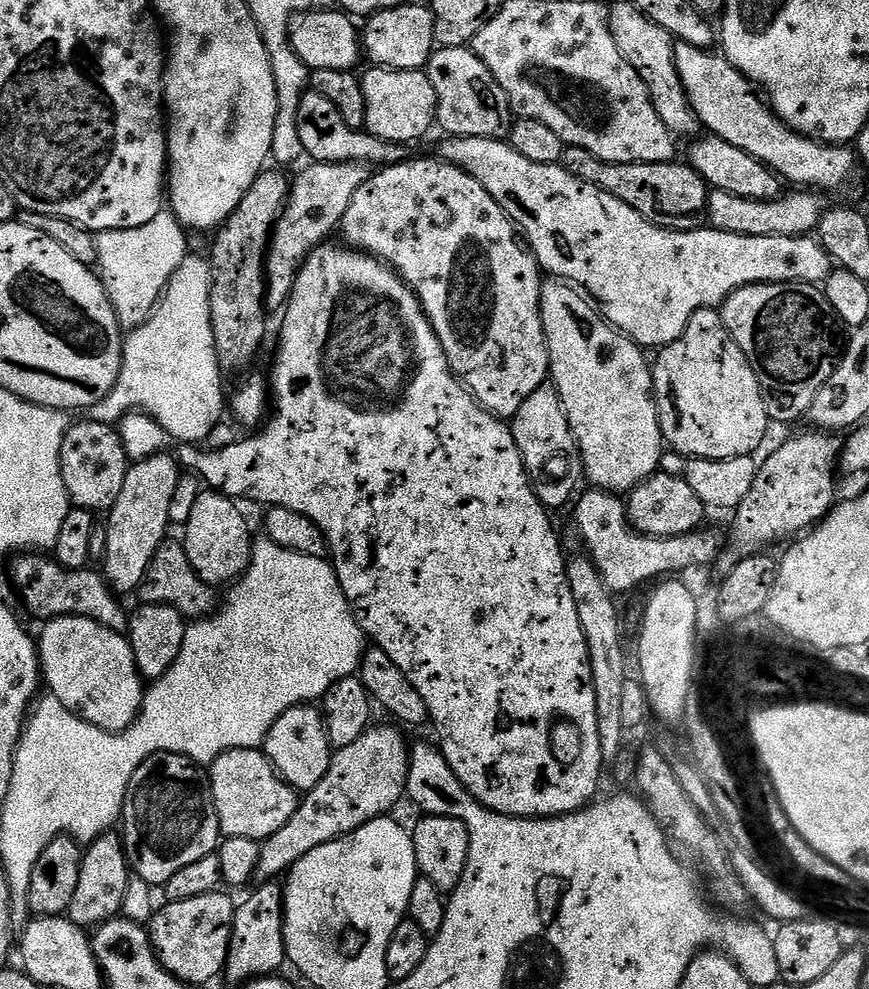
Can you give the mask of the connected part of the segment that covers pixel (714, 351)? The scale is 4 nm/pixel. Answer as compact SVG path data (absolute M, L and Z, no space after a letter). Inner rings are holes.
M703 308L695 312L682 334L674 342L655 353L656 364L651 365L652 383L656 397L656 413L660 416L660 429L665 445L685 458L721 460L751 456L764 440L770 421L758 386L758 378L746 354L726 330L724 317L717 309Z

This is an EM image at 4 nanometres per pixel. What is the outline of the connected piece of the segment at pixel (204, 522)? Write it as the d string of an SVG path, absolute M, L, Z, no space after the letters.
M211 490L201 491L198 502L194 502L190 522L182 528L182 543L186 558L190 558L190 566L194 566L202 582L213 586L228 586L248 571L252 562L254 536L248 533L248 524L239 507L241 505L233 497Z

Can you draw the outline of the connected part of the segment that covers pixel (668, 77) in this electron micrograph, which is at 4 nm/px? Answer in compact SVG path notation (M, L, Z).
M635 3L611 5L608 8L608 25L610 34L614 34L614 42L618 50L622 50L622 58L630 62L640 72L640 77L648 86L648 93L652 96L654 110L658 110L658 118L662 118L665 126L672 131L673 137L680 136L695 137L696 131L701 131L700 119L694 114L694 110L688 101L688 95L684 93L684 88L678 78L678 66L674 58L674 50L677 41L662 26L650 22L644 14L639 12Z

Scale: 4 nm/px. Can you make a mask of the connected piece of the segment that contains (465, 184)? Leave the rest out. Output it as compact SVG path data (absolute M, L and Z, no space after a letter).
M439 158L433 160L405 159L402 164L390 164L373 171L366 182L354 194L350 202L350 210L342 218L339 231L344 232L343 243L353 250L367 252L376 257L377 260L388 265L393 272L397 272L404 283L415 292L420 299L420 305L424 307L428 321L432 323L432 329L436 331L436 337L444 351L444 357L448 359L448 367L452 369L453 376L457 377L461 384L472 393L476 403L485 408L492 416L511 418L515 416L518 406L534 394L549 379L550 369L548 366L548 343L540 317L540 289L542 287L542 269L536 257L532 255L527 243L522 239L521 233L515 224L490 198L488 191L482 187L470 174L462 169L455 168L453 164L446 164Z

